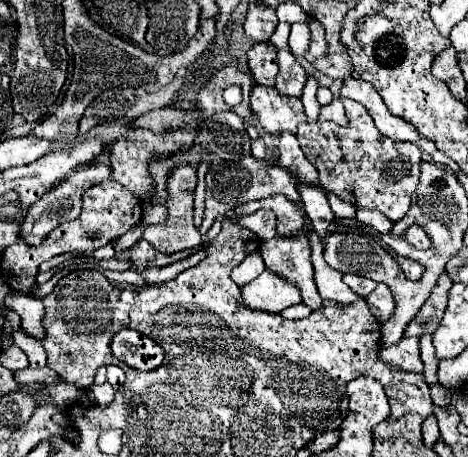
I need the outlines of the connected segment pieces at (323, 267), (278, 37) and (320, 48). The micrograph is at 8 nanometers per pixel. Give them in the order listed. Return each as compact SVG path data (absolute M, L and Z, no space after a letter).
M311 231L309 241L311 241L311 259L313 259L313 267L315 267L315 281L317 281L317 289L319 289L321 297L329 299L329 301L337 301L335 307L339 311L345 309L345 305L341 305L341 303L351 305L351 303L359 301L361 297L355 297L355 293L351 293L351 289L347 289L347 285L343 283L343 273L331 269L325 263L321 237Z
M279 23L271 37L271 43L277 47L277 65L279 65L275 87L281 95L299 97L301 89L303 89L301 85L305 81L305 73L303 73L303 67L295 61L295 57L289 51L290 28L291 25L288 23Z
M311 19L309 27L311 27L311 47L309 47L307 55L305 55L305 59L309 63L313 63L315 59L327 55L329 45L327 45L327 39L325 39L325 29L323 29L323 25L319 25L319 21Z

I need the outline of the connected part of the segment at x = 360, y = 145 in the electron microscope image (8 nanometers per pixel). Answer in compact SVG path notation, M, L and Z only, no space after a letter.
M341 99L349 123L343 127L331 121L299 125L297 139L305 157L317 167L321 187L337 193L355 207L371 207L385 213L393 223L409 211L411 193L419 183L421 149L411 143L385 139L363 105L351 99Z

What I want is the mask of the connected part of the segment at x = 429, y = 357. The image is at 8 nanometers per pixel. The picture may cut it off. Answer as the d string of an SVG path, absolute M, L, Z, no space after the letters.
M425 333L423 337L419 337L419 347L421 347L421 359L423 359L423 365L425 365L425 379L427 383L435 381L437 379L437 357L435 357L435 347L431 343L431 335Z

